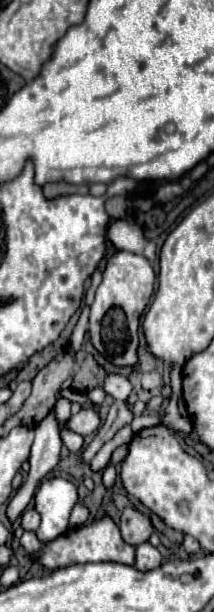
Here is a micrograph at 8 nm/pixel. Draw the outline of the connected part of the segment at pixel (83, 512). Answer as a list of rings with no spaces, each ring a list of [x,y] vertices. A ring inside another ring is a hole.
[[[77,503],[77,505],[73,507],[71,519],[69,519],[69,527],[79,527],[79,525],[83,525],[87,519],[89,519],[89,509],[87,509],[83,503]]]

